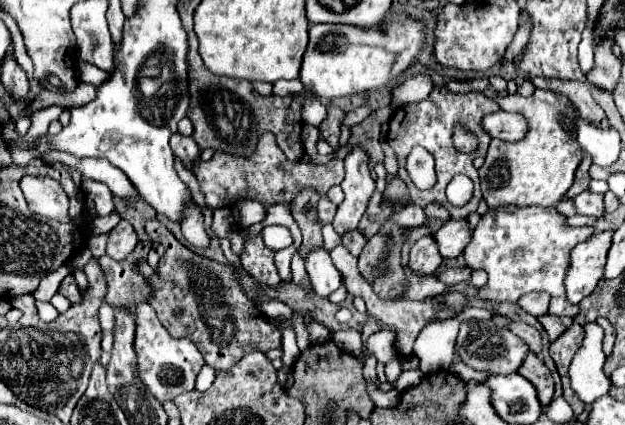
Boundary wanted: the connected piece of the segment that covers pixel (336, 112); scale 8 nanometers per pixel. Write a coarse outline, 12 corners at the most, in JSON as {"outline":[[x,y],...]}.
{"outline":[[329,107],[319,127],[319,139],[331,147],[339,145],[339,127],[345,111]]}

